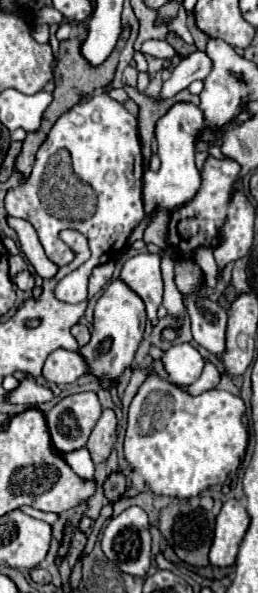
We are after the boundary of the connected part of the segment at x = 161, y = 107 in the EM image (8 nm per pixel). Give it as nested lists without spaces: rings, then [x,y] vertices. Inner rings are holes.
[[[124,85],[124,91],[130,95],[130,99],[140,107],[138,113],[138,133],[140,133],[140,143],[142,143],[142,153],[146,159],[150,159],[152,151],[152,137],[154,137],[154,123],[158,121],[158,117],[162,117],[174,103],[178,101],[190,101],[194,105],[200,103],[198,95],[192,95],[188,89],[176,93],[170,99],[160,99],[160,97],[148,97],[146,93],[140,93],[136,87]]]

